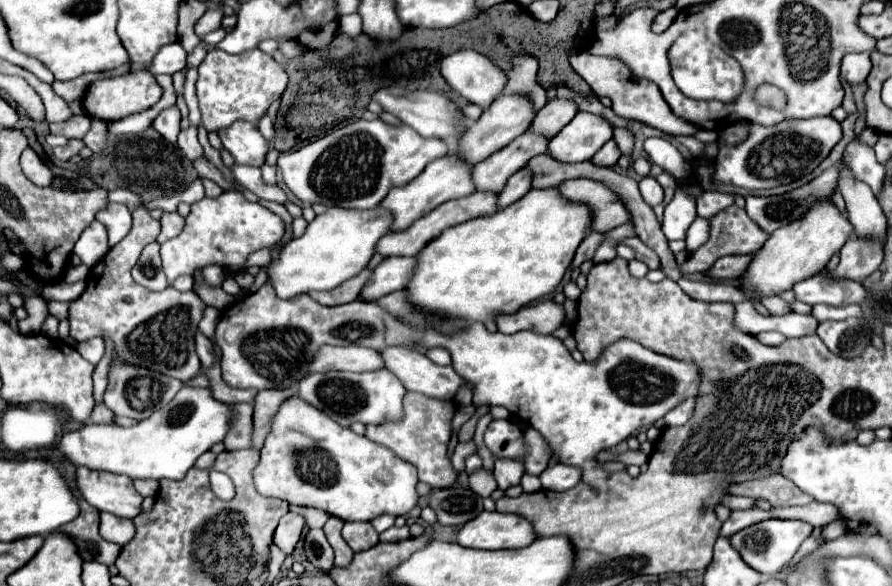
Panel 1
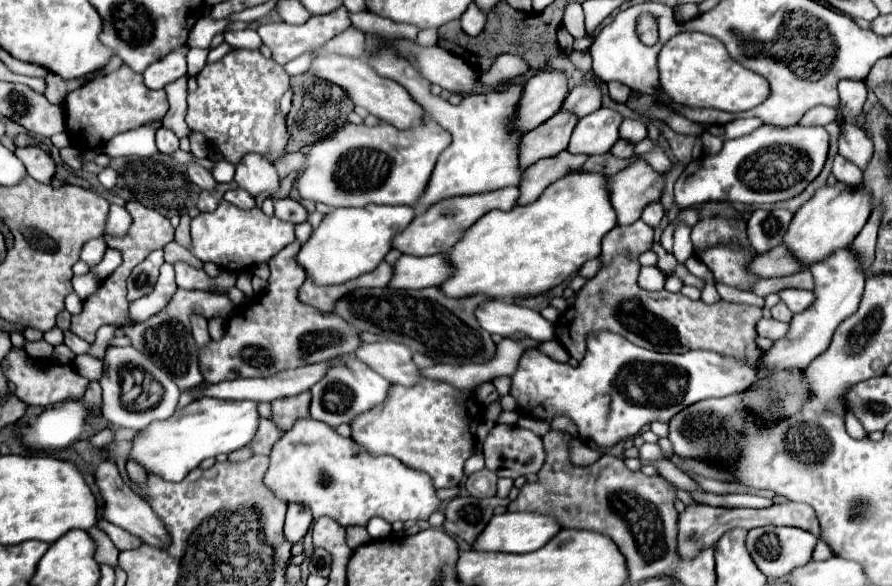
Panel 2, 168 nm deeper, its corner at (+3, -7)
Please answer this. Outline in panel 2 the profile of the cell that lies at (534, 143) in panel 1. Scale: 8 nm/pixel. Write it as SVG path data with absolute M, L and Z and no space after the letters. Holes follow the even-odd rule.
M560 110L556 116L524 134L520 144L520 166L528 168L536 164L536 160L556 156L558 152L566 150L576 124L578 118L572 112Z

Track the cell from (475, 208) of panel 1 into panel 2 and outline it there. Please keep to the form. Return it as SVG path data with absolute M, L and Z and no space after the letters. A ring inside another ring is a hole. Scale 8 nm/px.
M508 186L508 188L500 188L494 192L482 192L482 194L472 194L472 196L452 196L452 198L444 198L432 206L428 206L424 212L420 212L410 226L398 234L394 238L394 248L398 248L404 254L412 254L412 256L432 256L432 254L444 254L448 252L458 240L460 236L464 236L464 232L476 224L476 220L480 220L486 212L500 208L500 210L510 210L514 208L518 200L518 186Z

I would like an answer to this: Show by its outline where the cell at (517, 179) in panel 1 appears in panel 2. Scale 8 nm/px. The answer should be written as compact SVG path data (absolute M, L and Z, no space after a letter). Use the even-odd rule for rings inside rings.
M562 150L556 156L538 160L526 170L524 180L520 182L520 200L518 204L530 204L534 202L552 182L560 180L562 176L580 170L582 164L588 160L584 154L572 154L568 150Z

